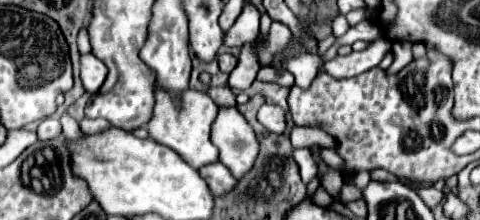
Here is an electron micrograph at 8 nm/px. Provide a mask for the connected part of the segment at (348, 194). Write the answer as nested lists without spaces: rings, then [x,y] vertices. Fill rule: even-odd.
[[[344,183],[339,196],[343,203],[348,203],[348,201],[354,201],[354,199],[360,199],[362,197],[362,191],[358,187],[354,187],[354,185],[346,185]]]

